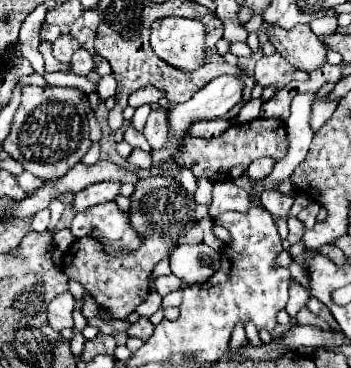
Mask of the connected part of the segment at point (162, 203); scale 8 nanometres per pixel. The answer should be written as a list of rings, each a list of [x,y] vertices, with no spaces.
[[[145,177],[135,185],[131,195],[131,209],[129,209],[129,223],[137,233],[141,233],[141,247],[133,253],[119,253],[109,255],[105,253],[103,245],[93,237],[77,239],[67,253],[63,255],[63,273],[81,283],[87,293],[95,297],[95,301],[105,309],[111,311],[117,319],[127,319],[137,305],[141,305],[149,295],[149,275],[153,267],[169,257],[169,253],[177,247],[181,235],[185,235],[195,221],[195,199],[193,195],[181,187],[177,179],[167,177]]]

